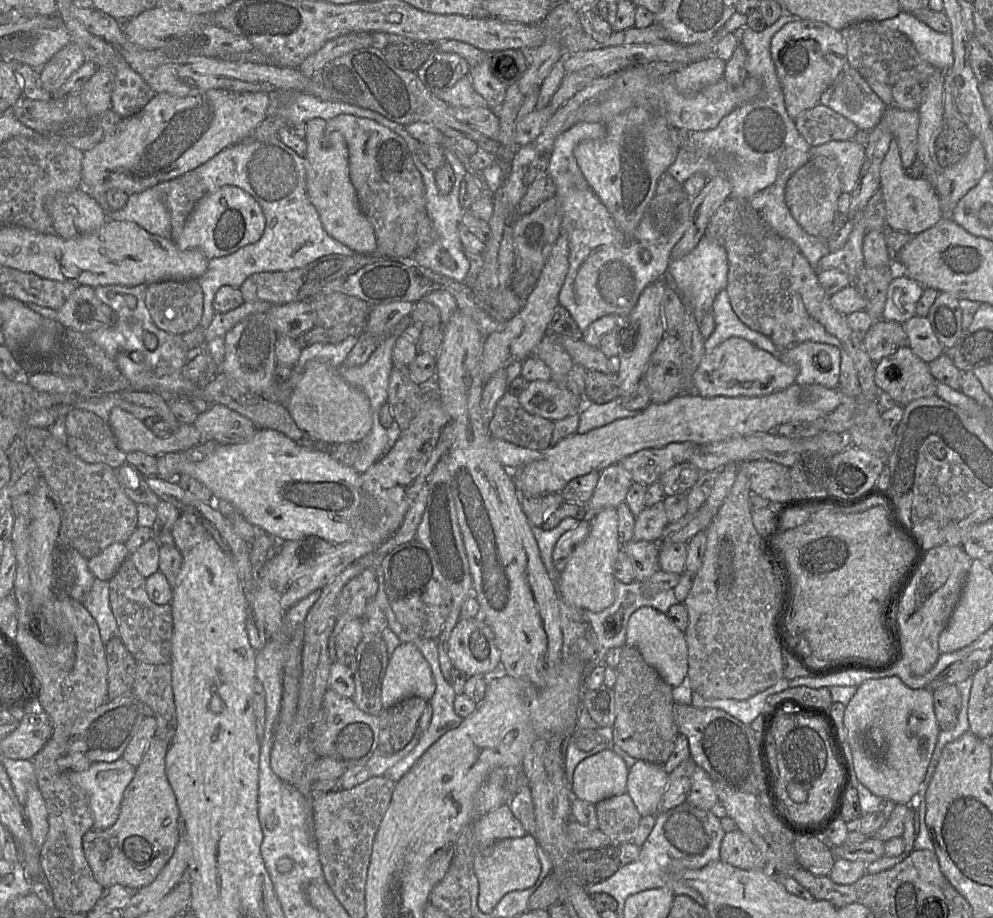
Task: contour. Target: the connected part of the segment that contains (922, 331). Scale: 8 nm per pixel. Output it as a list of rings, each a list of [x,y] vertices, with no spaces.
[[[914,316],[903,323],[907,346],[925,363],[929,364],[945,352],[927,317]]]

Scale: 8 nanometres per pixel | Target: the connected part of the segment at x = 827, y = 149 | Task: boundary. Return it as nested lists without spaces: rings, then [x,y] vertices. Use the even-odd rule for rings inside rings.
[[[854,139],[830,141],[811,146],[810,158],[825,156],[834,159],[840,167],[841,191],[851,193],[865,160],[865,147]]]

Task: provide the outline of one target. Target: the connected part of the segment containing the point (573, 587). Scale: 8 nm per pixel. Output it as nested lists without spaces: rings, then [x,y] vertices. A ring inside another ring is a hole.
[[[613,507],[604,508],[595,515],[589,516],[589,534],[574,548],[564,570],[560,572],[556,585],[559,597],[567,604],[592,612],[601,612],[613,603],[616,579],[614,563],[621,550],[617,519],[617,511]]]

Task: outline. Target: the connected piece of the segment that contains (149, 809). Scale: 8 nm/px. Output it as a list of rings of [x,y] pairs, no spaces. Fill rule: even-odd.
[[[154,736],[135,775],[126,787],[117,821],[103,831],[90,829],[82,837],[82,848],[92,875],[97,883],[106,888],[119,884],[134,891],[149,885],[168,863],[179,840],[179,808],[175,794],[165,771],[165,756],[170,743]]]

